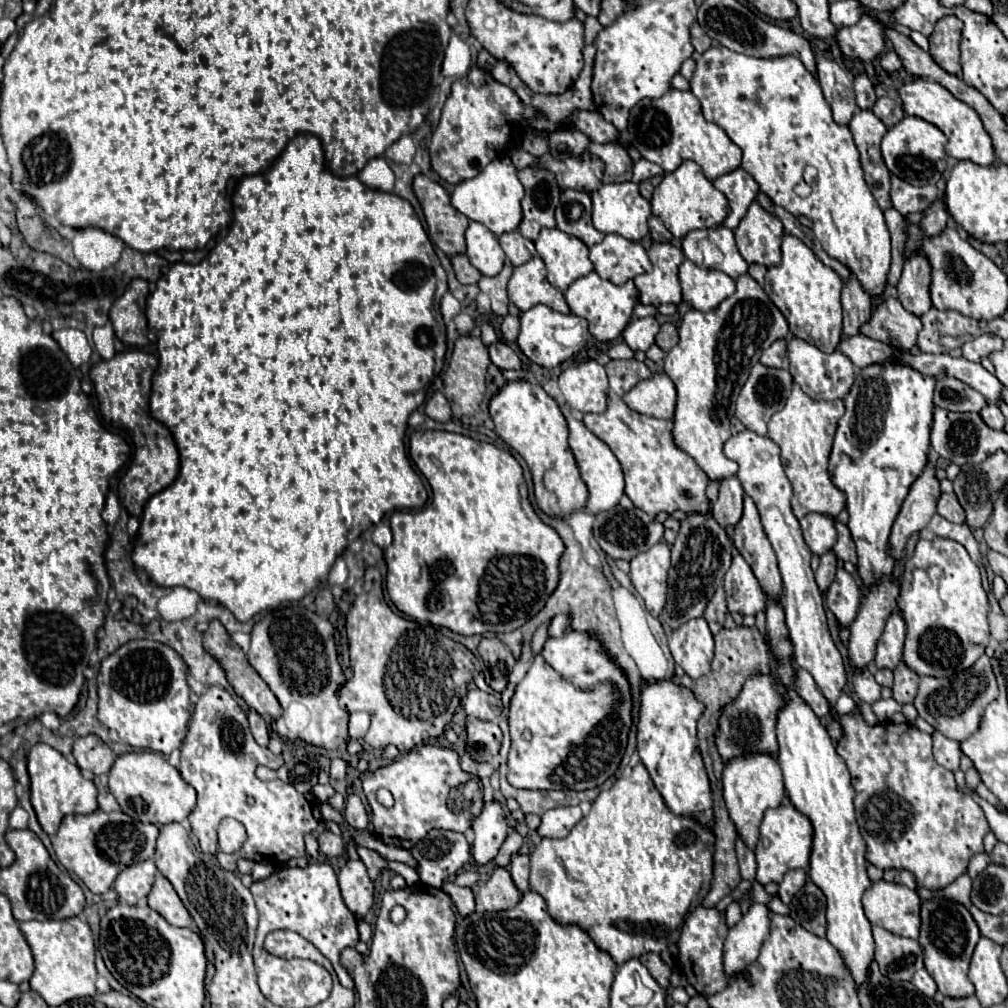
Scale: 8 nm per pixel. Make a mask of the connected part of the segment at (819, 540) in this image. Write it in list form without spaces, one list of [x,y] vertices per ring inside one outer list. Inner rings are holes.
[[[810,512],[800,520],[804,540],[810,546],[812,554],[824,554],[830,550],[836,542],[836,528],[834,528],[834,518],[818,512]]]

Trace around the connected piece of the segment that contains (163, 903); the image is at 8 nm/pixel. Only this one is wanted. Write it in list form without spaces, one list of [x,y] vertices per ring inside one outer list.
[[[160,872],[156,874],[156,882],[152,886],[152,892],[148,894],[148,906],[154,908],[160,916],[164,916],[172,926],[186,926],[186,928],[194,926],[192,916],[178,898],[170,880],[164,878]]]

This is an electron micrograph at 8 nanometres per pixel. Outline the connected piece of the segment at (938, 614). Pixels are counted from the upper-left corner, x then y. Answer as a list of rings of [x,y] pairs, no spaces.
[[[920,538],[912,558],[908,558],[904,568],[904,582],[900,588],[898,610],[902,612],[908,632],[904,644],[904,662],[920,676],[946,678],[956,672],[968,670],[986,650],[988,644],[988,596],[980,582],[980,570],[968,556],[966,548],[948,538],[924,540]]]

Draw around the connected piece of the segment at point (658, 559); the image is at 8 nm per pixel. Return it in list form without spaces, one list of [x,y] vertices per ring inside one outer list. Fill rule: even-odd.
[[[666,542],[654,544],[650,550],[630,560],[630,580],[638,596],[642,596],[648,612],[658,618],[666,604],[670,570],[670,546]]]

